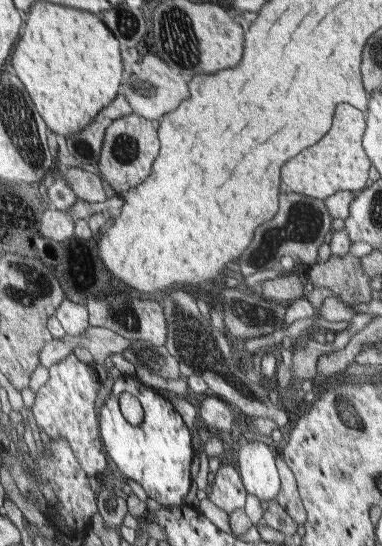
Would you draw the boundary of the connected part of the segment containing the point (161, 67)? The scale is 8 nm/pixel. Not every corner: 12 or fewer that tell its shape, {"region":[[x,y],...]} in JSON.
{"region":[[147,54],[121,91],[135,115],[160,120],[189,97],[185,78]]}

